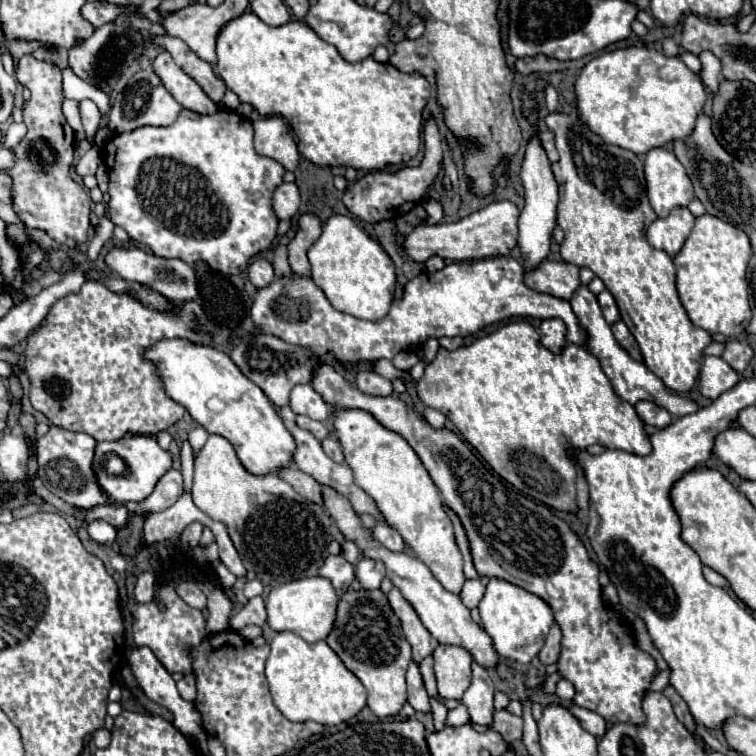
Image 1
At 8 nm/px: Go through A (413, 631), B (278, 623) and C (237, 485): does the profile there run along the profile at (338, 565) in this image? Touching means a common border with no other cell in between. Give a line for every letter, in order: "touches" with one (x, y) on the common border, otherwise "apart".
A: apart
B: touches (328, 580)
C: touches (323, 563)

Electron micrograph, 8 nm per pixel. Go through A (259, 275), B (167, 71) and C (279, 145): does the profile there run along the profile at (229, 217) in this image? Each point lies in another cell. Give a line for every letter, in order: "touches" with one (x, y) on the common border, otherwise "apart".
A: touches (250, 262)
B: touches (201, 113)
C: touches (264, 155)

